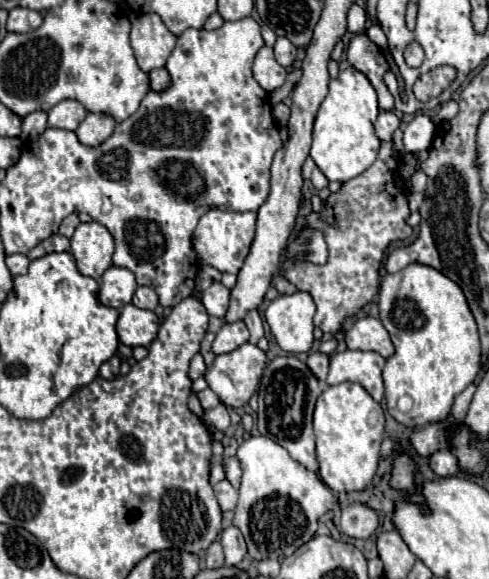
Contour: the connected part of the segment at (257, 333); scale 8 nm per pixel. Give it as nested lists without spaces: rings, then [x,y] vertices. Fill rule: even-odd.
[[[249,311],[249,313],[247,313],[247,317],[245,317],[243,321],[245,321],[245,325],[247,325],[249,333],[251,333],[249,343],[253,343],[253,345],[255,345],[255,343],[263,337],[263,321],[261,321],[261,317],[259,317],[259,313],[257,313],[257,311]]]

